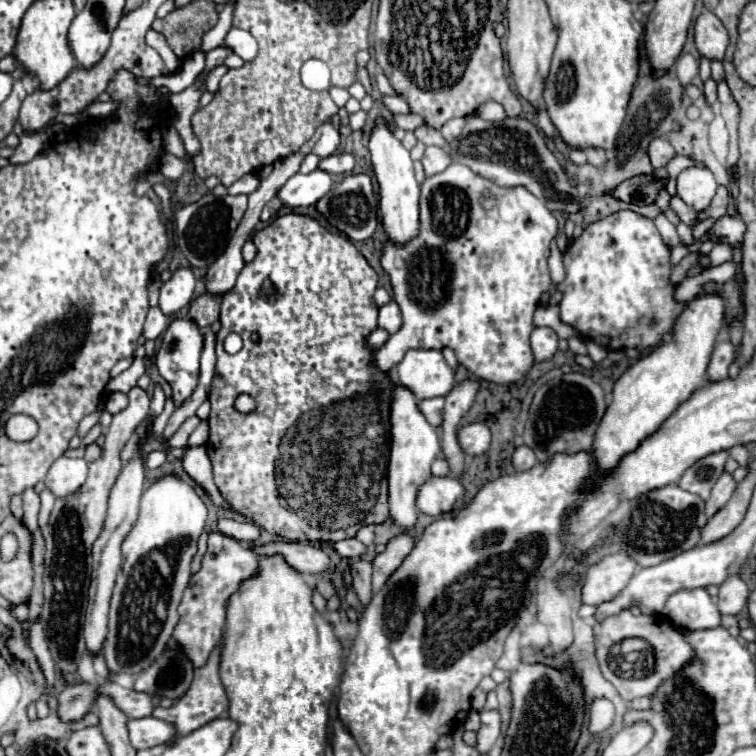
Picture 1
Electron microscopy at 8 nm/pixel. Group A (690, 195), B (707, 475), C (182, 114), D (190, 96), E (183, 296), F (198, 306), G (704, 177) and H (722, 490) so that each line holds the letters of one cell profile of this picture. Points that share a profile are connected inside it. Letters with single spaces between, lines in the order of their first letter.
A G
B
C D
E
F
H

